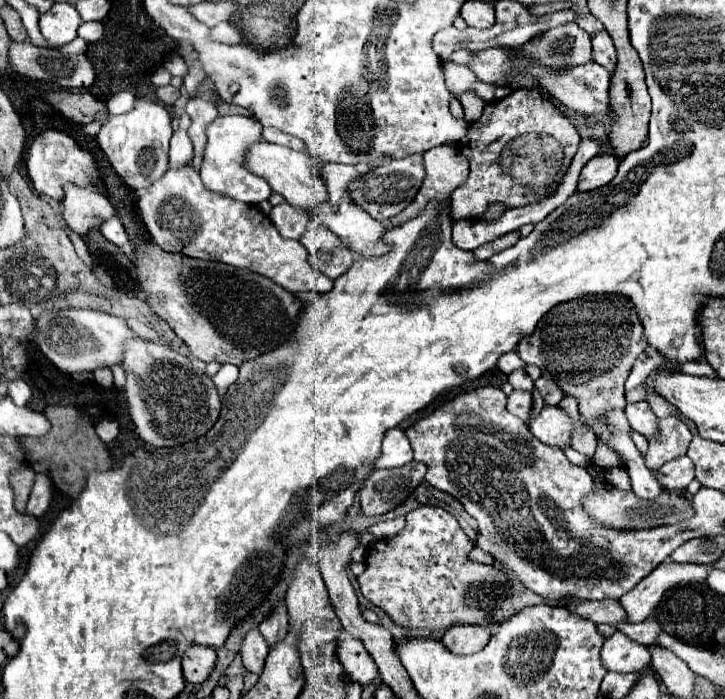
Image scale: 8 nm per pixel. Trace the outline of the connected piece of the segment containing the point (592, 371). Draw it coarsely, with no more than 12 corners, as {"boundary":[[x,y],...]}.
{"boundary":[[618,294],[550,310],[518,354],[590,420],[648,342]]}

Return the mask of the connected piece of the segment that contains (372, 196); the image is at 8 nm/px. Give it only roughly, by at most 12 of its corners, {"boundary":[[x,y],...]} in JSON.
{"boundary":[[422,154],[390,160],[350,184],[350,196],[384,222],[414,200]]}

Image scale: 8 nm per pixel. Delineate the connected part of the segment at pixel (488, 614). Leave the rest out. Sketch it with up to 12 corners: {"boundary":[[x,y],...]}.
{"boundary":[[440,506],[366,550],[362,596],[402,628],[498,622],[510,574]]}

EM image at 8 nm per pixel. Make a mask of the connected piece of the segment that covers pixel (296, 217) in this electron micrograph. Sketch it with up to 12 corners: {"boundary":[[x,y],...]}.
{"boundary":[[282,202],[270,220],[284,238],[298,240],[310,214]]}

